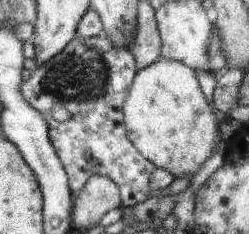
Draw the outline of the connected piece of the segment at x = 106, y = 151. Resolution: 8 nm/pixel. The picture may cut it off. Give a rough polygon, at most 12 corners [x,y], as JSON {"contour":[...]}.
{"contour":[[106,33],[75,36],[21,84],[72,196],[91,174],[122,208],[157,168],[130,142],[137,71]]}

